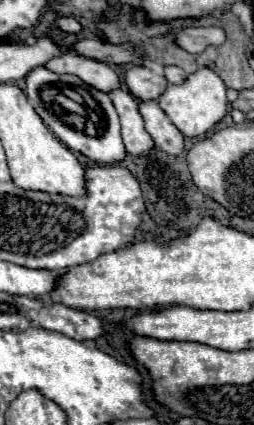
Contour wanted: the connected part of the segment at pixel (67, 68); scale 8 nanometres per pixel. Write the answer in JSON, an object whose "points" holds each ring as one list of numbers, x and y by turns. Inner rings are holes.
{"points":[[63,54,59,58,53,58,45,64,47,70,55,72,55,74,75,74,79,76,85,84,109,94,115,88,121,88,119,76,103,62,97,60,89,60,85,56,71,56,71,54]]}

